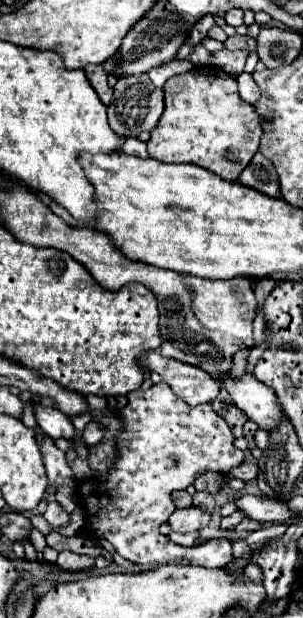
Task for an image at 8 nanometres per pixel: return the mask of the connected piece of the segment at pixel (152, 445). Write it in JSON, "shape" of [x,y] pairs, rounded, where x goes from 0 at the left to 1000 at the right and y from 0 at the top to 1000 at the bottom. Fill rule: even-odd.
{"shape":[[[535,617],[495,629],[449,629],[422,639],[422,655],[389,668],[409,691],[383,704],[383,743],[337,778],[343,801],[363,811],[290,811],[284,778],[257,785],[264,814],[284,824],[284,872],[343,869],[409,905],[521,917],[541,911],[647,911],[660,917],[746,917],[766,908],[752,872],[693,872],[640,888],[594,885],[521,856],[581,827],[568,794],[614,791],[680,762],[739,765],[805,746],[805,733],[772,723],[772,704],[700,655],[627,659]],[[317,840],[317,843],[310,843]]]}

